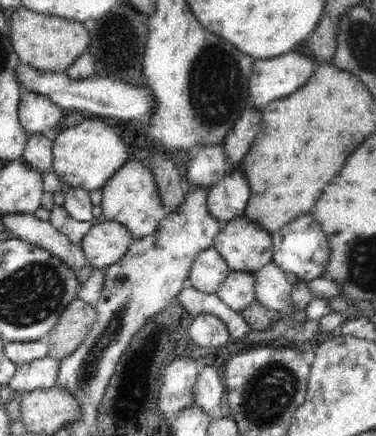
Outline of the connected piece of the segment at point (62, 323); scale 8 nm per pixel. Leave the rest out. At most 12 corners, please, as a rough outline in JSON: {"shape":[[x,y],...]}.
{"shape":[[74,298],[46,335],[49,355],[70,355],[86,339],[95,306]]}

